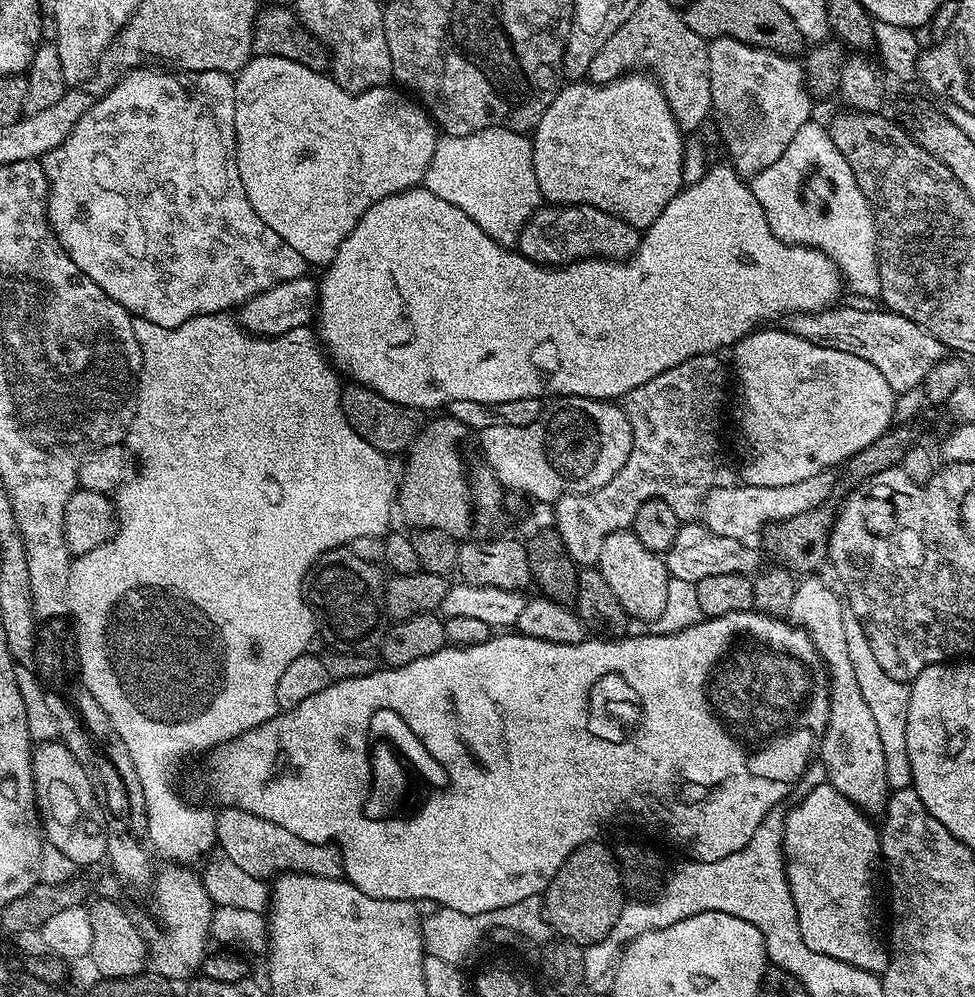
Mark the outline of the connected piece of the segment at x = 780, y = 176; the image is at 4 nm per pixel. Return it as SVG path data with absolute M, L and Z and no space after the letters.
M811 120L800 126L780 158L753 177L750 187L766 214L767 224L780 241L819 249L836 264L849 291L874 300L880 295L881 280L877 270L876 224L873 214L845 156L834 146L827 127L817 122Z

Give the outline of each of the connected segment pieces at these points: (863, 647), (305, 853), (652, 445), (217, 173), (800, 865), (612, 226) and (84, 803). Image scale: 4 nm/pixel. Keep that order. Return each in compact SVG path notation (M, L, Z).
M849 608L843 612L842 626L845 627L847 654L850 655L850 663L853 665L854 674L857 675L858 688L870 709L870 714L874 717L874 724L881 739L889 789L896 791L909 788L912 783L912 771L906 745L906 713L909 710L910 686L905 681L890 678L878 665L861 623Z
M224 806L221 809L221 812L217 811L214 816L215 843L222 851L226 852L227 857L239 869L246 870L248 874L261 878L275 878L281 872L301 872L304 875L334 878L335 880L339 880L344 876L344 863L340 861L339 851L335 847L306 842L302 838L298 838L298 834L290 834L290 830L286 830L282 826L274 826L274 822L270 822L266 818L258 818L241 808Z
M715 353L695 355L686 362L678 362L678 366L670 366L670 370L662 370L662 374L650 378L650 382L623 397L622 407L632 427L632 449L630 458L626 458L626 466L622 466L622 470L618 470L618 474L614 474L614 478L610 478L610 482L597 492L569 494L560 497L554 504L554 527L577 566L595 565L608 535L631 529L634 514L638 514L638 506L642 506L642 502L664 500L678 519L692 522L699 517L700 506L708 490L731 487L735 483L734 468L732 472L720 440L726 388L726 370L720 358Z
M135 68L118 81L109 92L102 97L82 118L78 118L78 126L54 150L50 150L42 158L44 173L48 179L48 221L52 223L52 232L58 242L70 254L74 266L82 270L114 302L118 302L132 313L141 316L154 326L173 328L182 326L195 316L224 314L248 301L259 292L270 290L270 286L278 286L282 282L290 282L294 278L305 275L306 265L302 254L294 250L258 214L254 214L254 206L250 206L250 198L246 198L246 190L242 186L242 178L238 174L236 161L236 135L234 134L234 102L236 101L236 81L227 72L206 70L205 72L181 72L179 70L157 70L154 68Z
M821 786L811 789L807 793L808 797L797 806L791 813L790 811L784 818L784 869L788 875L788 889L794 898L794 906L798 910L798 922L802 930L802 938L810 950L818 954L826 954L830 958L838 958L838 962L846 962L850 966L858 966L858 970L875 972L882 974L888 969L888 958L890 955L889 945L886 943L886 932L880 929L880 904L876 901L876 864L878 868L878 857L880 856L880 842L878 839L877 825L872 825L867 815L861 812L854 802L850 802L838 790L831 786Z
M566 204L560 207L541 206L526 222L518 237L518 250L534 264L548 264L548 244L568 244L576 258L624 260L640 245L641 229L619 220L601 208L589 204Z
M40 742L32 749L32 781L36 787L42 831L47 843L58 846L70 862L84 866L105 855L105 813L96 805L92 780L76 761L75 754L66 745L56 743Z

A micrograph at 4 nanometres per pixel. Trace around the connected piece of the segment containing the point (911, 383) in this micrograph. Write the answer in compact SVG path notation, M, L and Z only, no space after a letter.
M833 306L823 308L821 312L797 312L787 317L786 328L795 336L815 344L866 358L866 362L870 362L870 366L886 378L892 391L897 394L923 385L926 374L930 374L936 363L945 359L946 349L942 342L922 330L922 326L910 322L910 318L902 318L898 313L887 310L876 311L872 308L854 310Z

